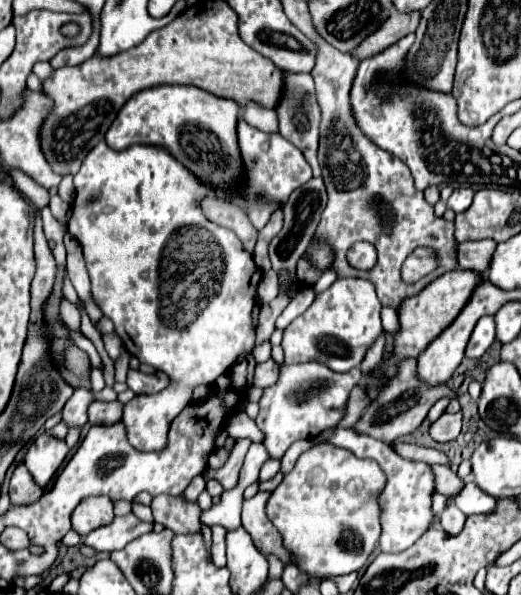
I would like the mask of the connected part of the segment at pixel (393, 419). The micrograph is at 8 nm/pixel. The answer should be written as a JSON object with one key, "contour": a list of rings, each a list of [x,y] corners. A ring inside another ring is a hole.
{"contour":[[[404,359],[400,365],[400,371],[394,379],[390,379],[390,383],[384,385],[382,393],[378,393],[378,397],[366,407],[364,417],[358,421],[356,429],[360,433],[366,433],[374,439],[380,439],[384,443],[392,443],[398,437],[410,435],[412,431],[416,431],[420,427],[420,423],[426,419],[430,407],[444,395],[452,395],[452,391],[446,385],[426,385],[424,381],[418,379],[416,373],[416,359]]]}

